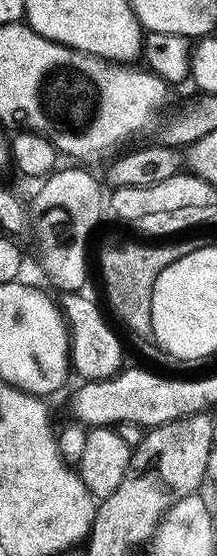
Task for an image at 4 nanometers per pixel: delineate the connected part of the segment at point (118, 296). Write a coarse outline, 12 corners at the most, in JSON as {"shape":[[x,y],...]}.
{"shape":[[182,241],[114,243],[99,257],[106,299],[134,335],[154,338],[160,273],[196,253]]}

